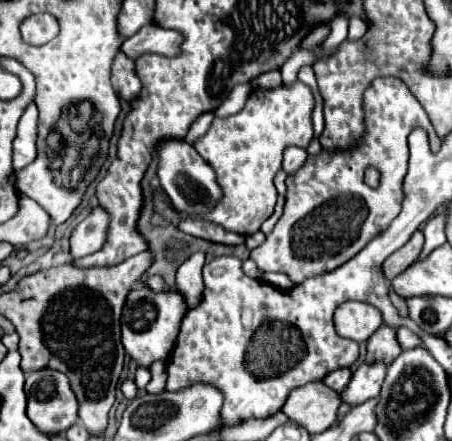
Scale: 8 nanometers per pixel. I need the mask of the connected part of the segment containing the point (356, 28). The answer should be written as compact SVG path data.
M350 18L350 30L348 30L348 40L358 40L364 36L364 22L360 18Z

